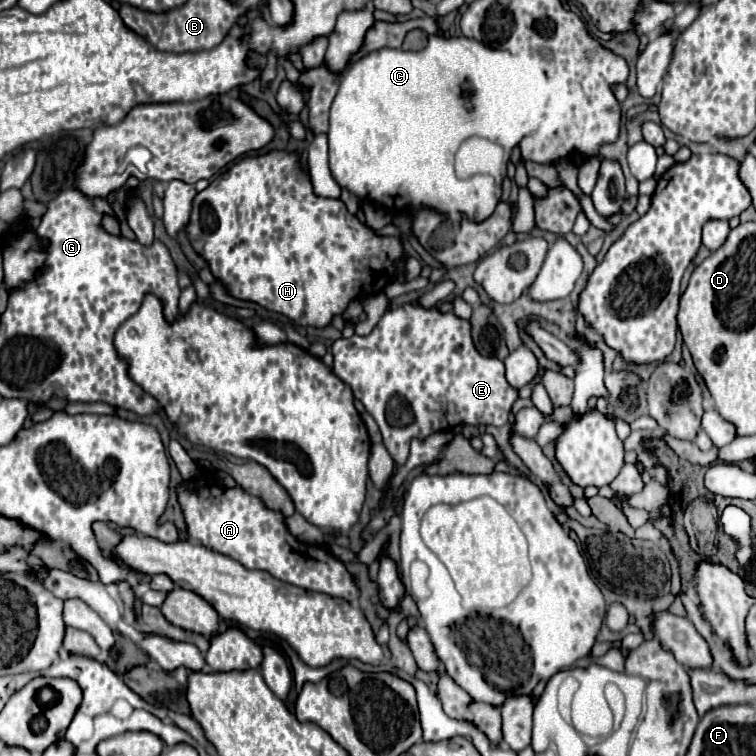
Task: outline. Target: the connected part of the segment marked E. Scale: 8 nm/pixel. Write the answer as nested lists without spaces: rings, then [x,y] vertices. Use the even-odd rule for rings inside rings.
[[[400,305],[388,309],[374,331],[366,337],[352,335],[350,339],[338,339],[332,345],[334,373],[350,385],[354,397],[362,401],[366,411],[380,427],[384,447],[398,467],[408,459],[410,441],[424,441],[438,431],[450,431],[458,425],[494,425],[502,427],[508,421],[510,409],[518,399],[504,377],[504,363],[500,359],[482,357],[472,343],[472,325],[466,319],[454,315],[454,311],[442,313],[436,307]]]

